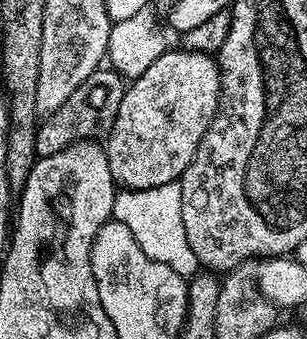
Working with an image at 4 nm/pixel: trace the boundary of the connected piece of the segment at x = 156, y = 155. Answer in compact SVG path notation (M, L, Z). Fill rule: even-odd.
M166 50L125 89L110 136L104 143L115 185L143 192L175 183L192 162L208 126L218 112L222 76L213 55Z

